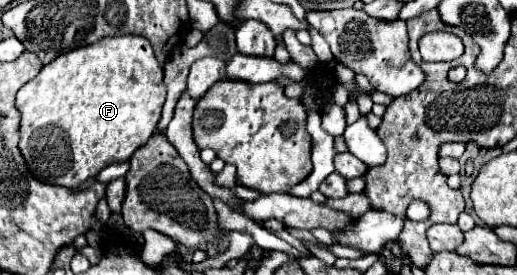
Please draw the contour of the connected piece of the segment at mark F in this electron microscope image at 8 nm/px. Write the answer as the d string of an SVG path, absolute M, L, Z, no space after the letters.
M120 35L120 37L106 37L94 45L86 45L82 49L74 49L68 51L60 57L56 57L52 63L48 63L46 67L42 67L42 71L38 73L38 77L34 77L34 81L28 81L20 91L18 91L18 111L22 113L22 121L20 121L20 151L30 167L30 171L34 173L34 177L38 181L46 181L52 185L82 185L88 179L96 177L98 171L102 171L106 165L110 163L124 163L132 157L132 153L136 149L140 149L156 131L156 125L160 121L160 111L162 105L166 101L166 85L162 83L162 67L154 57L154 51L148 43L148 39L140 37L140 35Z

